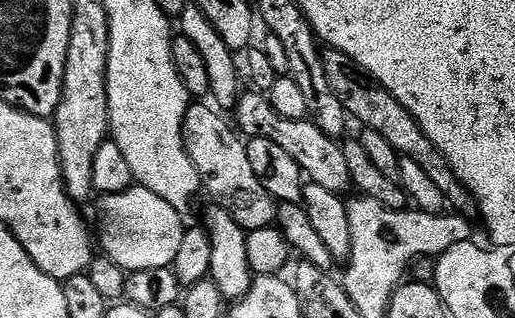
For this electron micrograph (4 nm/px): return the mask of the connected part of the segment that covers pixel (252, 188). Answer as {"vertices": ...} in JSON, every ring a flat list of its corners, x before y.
{"vertices":[[206,103,191,104,186,110,182,123,182,142,188,151,188,159,192,159,192,167,196,167,200,175,204,193,214,200,211,202,217,208,228,211,228,215,232,215,241,229,271,228,276,221,276,202,268,195,268,191,264,191,260,179,256,179,252,172,246,141,227,118,227,122,222,118,225,116,217,108,202,104]]}

